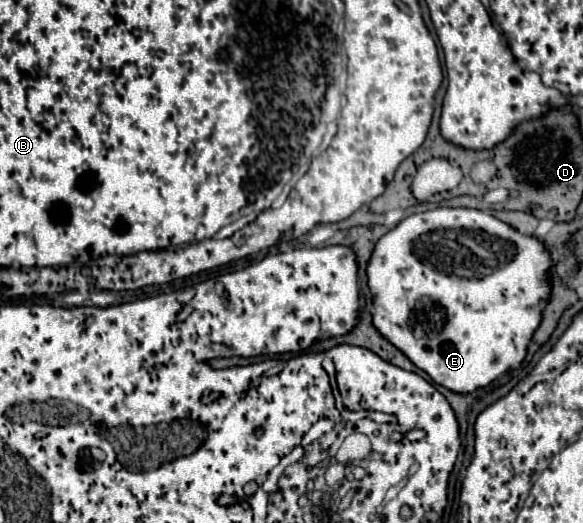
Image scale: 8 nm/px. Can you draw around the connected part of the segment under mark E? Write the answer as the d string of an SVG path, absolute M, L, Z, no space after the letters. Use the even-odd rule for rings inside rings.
M434 208L412 214L378 240L368 264L368 286L374 292L374 326L436 384L456 394L470 394L520 366L526 358L528 344L550 302L550 270L554 264L540 238L518 232L490 212ZM424 298L438 302L444 316L434 306L418 306L418 300Z

